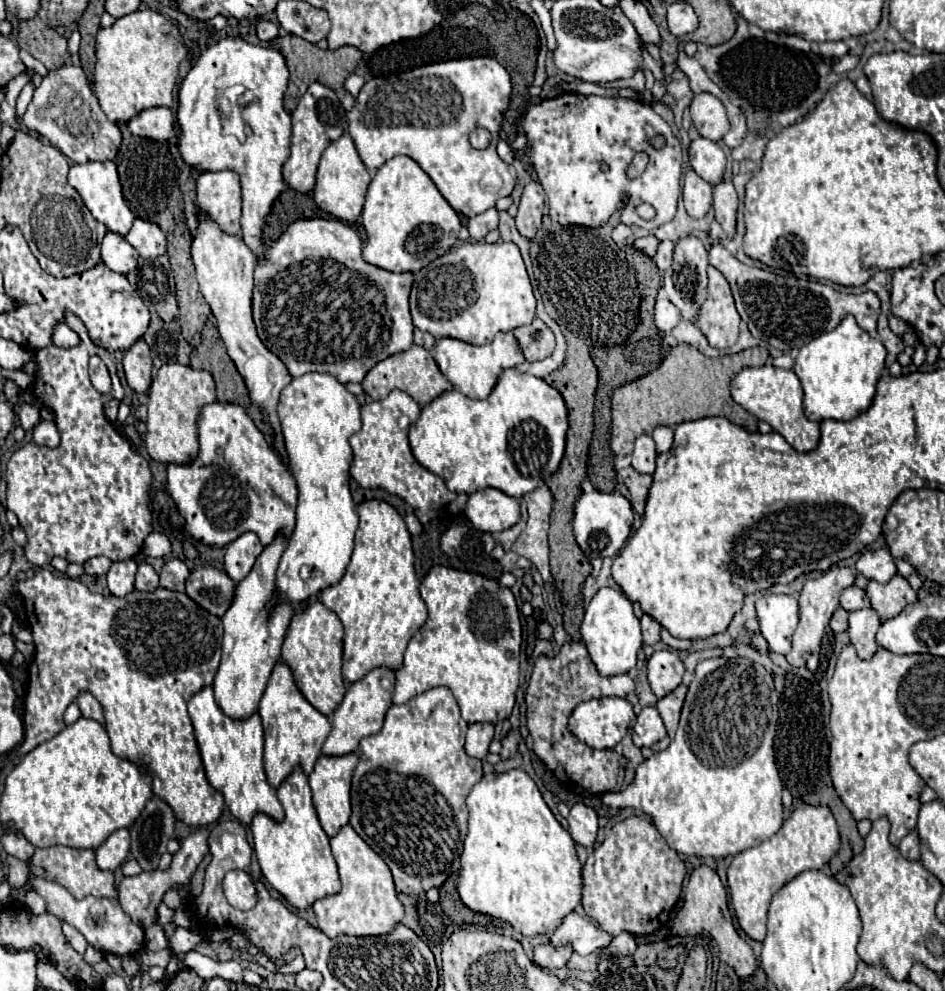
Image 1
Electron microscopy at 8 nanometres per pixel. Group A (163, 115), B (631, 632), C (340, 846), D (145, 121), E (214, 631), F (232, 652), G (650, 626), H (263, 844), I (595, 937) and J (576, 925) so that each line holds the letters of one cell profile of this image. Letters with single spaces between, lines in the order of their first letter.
A D
B
C
E
F
G
H
I J

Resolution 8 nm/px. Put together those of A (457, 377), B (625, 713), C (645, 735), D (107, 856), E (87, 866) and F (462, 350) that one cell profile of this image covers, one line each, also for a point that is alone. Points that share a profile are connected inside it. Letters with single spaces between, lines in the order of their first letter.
A F
B
C
D
E

